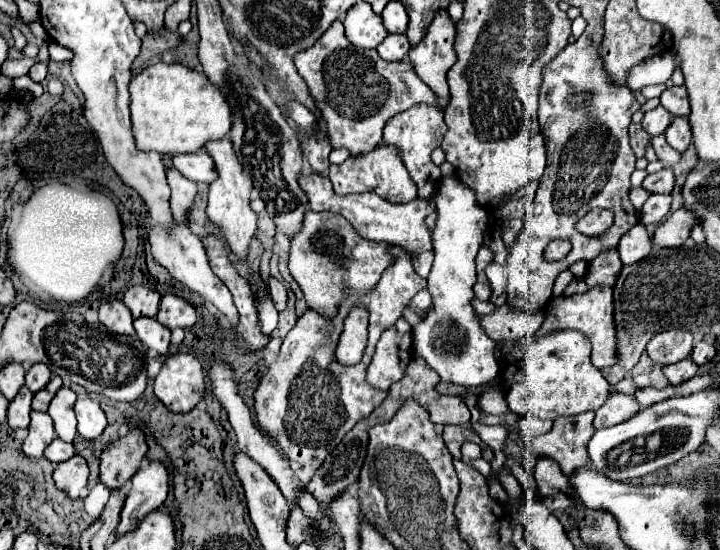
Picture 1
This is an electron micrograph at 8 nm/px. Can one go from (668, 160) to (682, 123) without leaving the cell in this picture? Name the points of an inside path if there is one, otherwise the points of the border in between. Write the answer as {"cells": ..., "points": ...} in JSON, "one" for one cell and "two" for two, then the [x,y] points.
{"cells":"two","points":[[664,134],[666,136],[667,142],[670,144],[670,147],[673,147],[674,151],[681,153]]}

